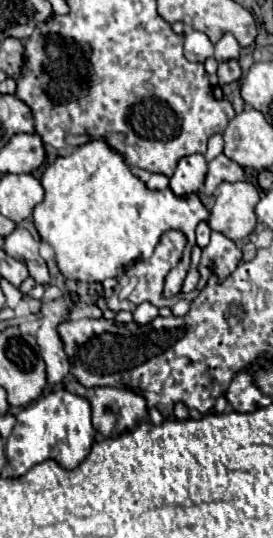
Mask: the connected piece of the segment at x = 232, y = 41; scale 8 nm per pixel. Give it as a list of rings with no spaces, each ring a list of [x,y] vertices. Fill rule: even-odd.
[[[224,34],[222,40],[216,44],[214,58],[218,62],[226,62],[226,60],[236,60],[238,54],[240,54],[240,44],[236,42],[236,38],[232,34]]]

